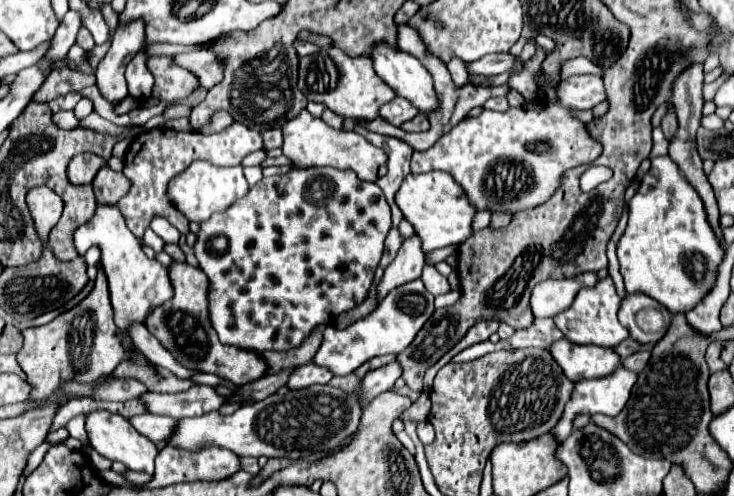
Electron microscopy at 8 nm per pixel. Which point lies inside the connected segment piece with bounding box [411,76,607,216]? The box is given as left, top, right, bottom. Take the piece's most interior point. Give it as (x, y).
(467, 152)

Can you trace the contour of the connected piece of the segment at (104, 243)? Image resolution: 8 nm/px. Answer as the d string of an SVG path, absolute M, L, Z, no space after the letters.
M103 204L97 206L95 216L87 224L79 226L79 230L75 230L75 246L79 248L81 256L91 246L99 246L103 250L103 272L109 280L115 322L125 334L125 344L131 346L127 326L131 322L143 322L155 306L161 306L163 302L171 298L171 284L167 278L167 268L159 264L157 260L149 260L143 254L139 240L127 230L127 224L117 206L103 206Z

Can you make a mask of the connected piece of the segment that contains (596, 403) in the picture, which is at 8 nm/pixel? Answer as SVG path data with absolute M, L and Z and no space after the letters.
M619 368L615 370L613 374L609 376L603 376L603 378L593 378L593 380L579 380L575 382L573 386L573 394L571 394L571 400L567 402L565 406L565 414L563 418L557 422L555 430L551 430L551 436L555 438L555 442L563 442L563 438L567 438L567 434L573 430L573 418L577 414L607 414L607 416L615 416L623 410L623 406L627 404L629 400L629 394L631 394L631 388L635 384L635 378L637 374L627 370L627 368Z

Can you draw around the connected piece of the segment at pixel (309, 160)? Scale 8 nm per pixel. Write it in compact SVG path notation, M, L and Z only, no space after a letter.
M307 110L283 126L283 154L293 162L295 168L313 168L313 166L333 166L337 170L353 170L359 178L367 182L377 182L387 174L387 154L385 150L373 146L357 132L339 132L327 126L321 118L311 116Z

